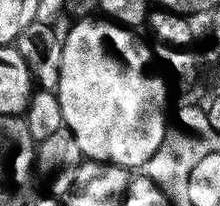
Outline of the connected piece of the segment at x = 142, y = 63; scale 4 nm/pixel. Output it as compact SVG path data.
M80 17L75 20L76 23L69 29L68 35L62 39L62 73L58 77L58 85L55 93L58 101L62 105L62 117L64 125L70 133L74 133L74 141L78 141L78 149L82 149L85 160L94 162L112 163L114 166L125 167L127 169L143 168L158 153L158 149L164 144L164 135L168 132L170 126L170 111L168 115L168 91L164 88L164 79L158 72L152 68L154 64L154 52L147 42L135 39L133 32L129 28L121 27L120 24L111 22L103 17Z

